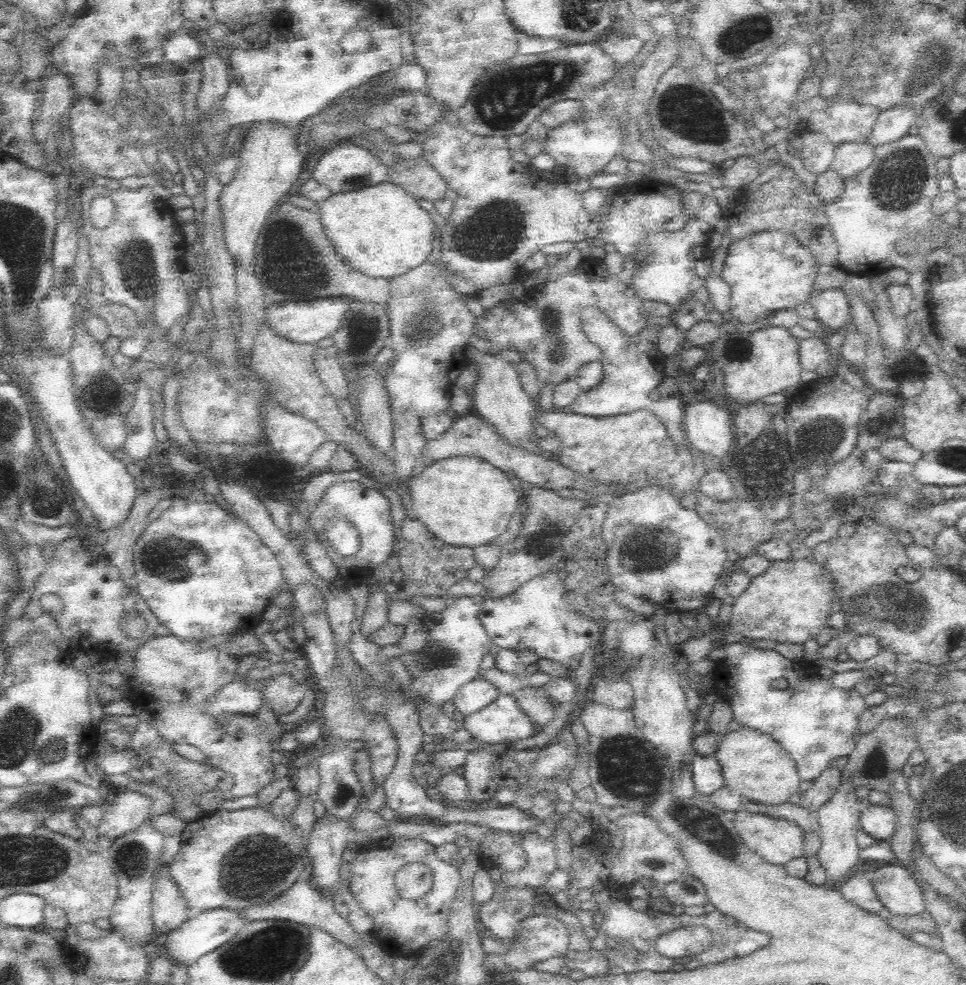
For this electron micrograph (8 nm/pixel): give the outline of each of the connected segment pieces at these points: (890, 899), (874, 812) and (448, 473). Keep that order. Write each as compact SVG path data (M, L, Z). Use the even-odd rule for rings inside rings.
M893 861L870 876L880 902L891 914L920 914L925 910L923 890L904 865Z
M866 803L860 816L861 831L878 840L890 840L895 831L895 812L889 804Z
M453 456L446 460L424 464L405 483L404 489L410 492L412 516L422 521L430 533L446 544L469 548L493 543L504 534L508 530L510 520L517 512L523 495L513 478L476 456Z

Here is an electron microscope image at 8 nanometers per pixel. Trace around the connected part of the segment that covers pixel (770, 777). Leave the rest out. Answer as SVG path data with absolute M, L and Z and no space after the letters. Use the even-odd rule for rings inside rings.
M742 727L738 731L720 735L714 756L722 768L724 786L741 795L745 801L782 804L799 791L801 778L798 776L795 760L782 750L779 742L759 730Z

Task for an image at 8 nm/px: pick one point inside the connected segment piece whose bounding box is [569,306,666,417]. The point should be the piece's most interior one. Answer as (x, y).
(633, 366)

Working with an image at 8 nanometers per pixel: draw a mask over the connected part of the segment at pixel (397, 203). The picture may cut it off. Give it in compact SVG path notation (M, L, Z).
M388 181L360 190L332 193L318 203L326 237L346 262L374 278L394 278L426 261L434 242L434 221L405 188Z

